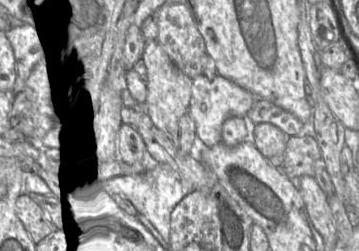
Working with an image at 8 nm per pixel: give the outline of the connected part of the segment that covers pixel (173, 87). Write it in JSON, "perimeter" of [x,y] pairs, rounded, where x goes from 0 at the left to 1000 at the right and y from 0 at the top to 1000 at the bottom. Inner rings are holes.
{"perimeter":[[[435,163],[407,167],[393,243],[409,283],[409,386],[390,430],[437,518],[457,538],[476,538],[496,478],[524,446],[535,315],[485,259]]]}

